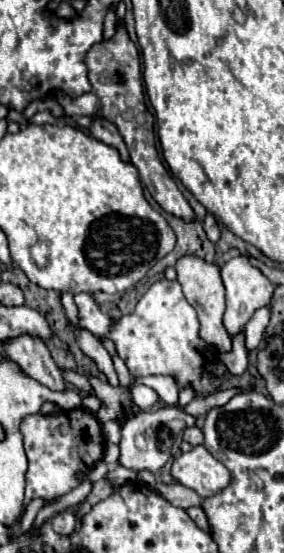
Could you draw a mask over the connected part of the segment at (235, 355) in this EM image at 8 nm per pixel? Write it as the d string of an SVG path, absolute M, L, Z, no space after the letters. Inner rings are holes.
M164 278L154 282L136 304L136 310L122 316L120 320L112 320L108 314L100 312L90 294L76 294L74 300L80 310L80 326L92 332L96 338L112 340L116 346L116 354L126 362L132 376L172 376L178 384L178 390L190 386L196 396L208 396L214 394L222 384L226 384L228 378L242 376L248 370L248 348L244 344L244 330L232 336L230 352L218 352L216 346L206 344L198 334L196 310L186 302L176 280ZM216 362L226 366L226 376L218 376L216 372L206 370L208 364Z

